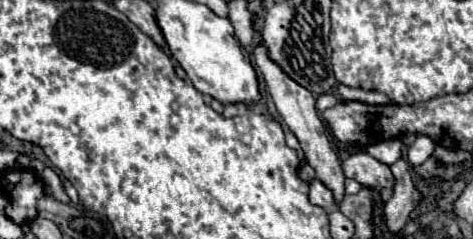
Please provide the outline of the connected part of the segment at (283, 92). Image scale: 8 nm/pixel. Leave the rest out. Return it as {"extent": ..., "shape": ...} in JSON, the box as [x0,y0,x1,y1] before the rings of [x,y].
{"extent":[253,43,345,203],"shape":[[[259,43],[255,49],[253,49],[253,55],[255,55],[255,63],[259,65],[263,77],[265,77],[265,83],[267,83],[267,89],[275,101],[275,107],[277,111],[281,113],[283,121],[287,123],[287,127],[295,133],[295,137],[299,139],[301,143],[301,149],[307,157],[307,163],[315,169],[317,173],[317,179],[327,185],[333,195],[335,195],[335,201],[341,203],[343,195],[345,195],[345,187],[343,187],[343,181],[345,181],[345,175],[341,171],[341,163],[337,159],[337,155],[333,153],[331,145],[329,145],[329,139],[327,139],[327,129],[325,125],[321,123],[319,115],[317,115],[317,109],[315,109],[315,97],[311,95],[311,91],[307,91],[305,87],[299,87],[299,83],[295,83],[289,75],[283,75],[283,69],[277,65],[277,63],[271,63],[271,57],[267,55],[267,47],[263,47],[263,43]]]}

